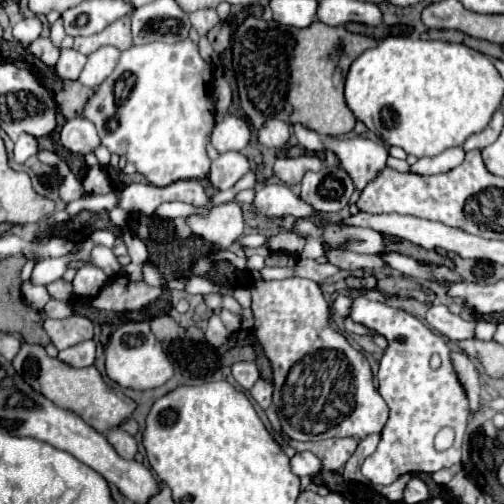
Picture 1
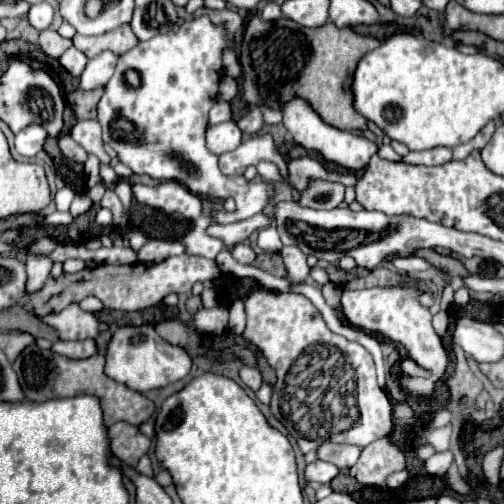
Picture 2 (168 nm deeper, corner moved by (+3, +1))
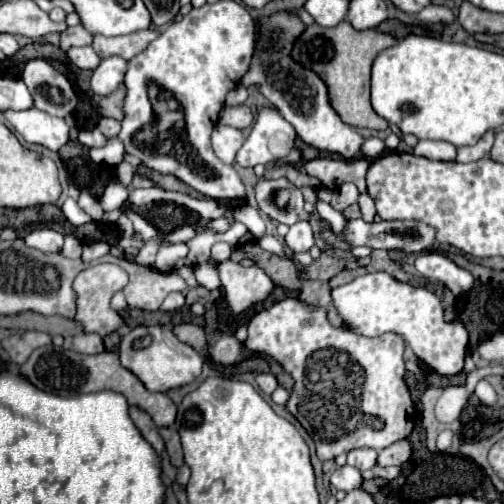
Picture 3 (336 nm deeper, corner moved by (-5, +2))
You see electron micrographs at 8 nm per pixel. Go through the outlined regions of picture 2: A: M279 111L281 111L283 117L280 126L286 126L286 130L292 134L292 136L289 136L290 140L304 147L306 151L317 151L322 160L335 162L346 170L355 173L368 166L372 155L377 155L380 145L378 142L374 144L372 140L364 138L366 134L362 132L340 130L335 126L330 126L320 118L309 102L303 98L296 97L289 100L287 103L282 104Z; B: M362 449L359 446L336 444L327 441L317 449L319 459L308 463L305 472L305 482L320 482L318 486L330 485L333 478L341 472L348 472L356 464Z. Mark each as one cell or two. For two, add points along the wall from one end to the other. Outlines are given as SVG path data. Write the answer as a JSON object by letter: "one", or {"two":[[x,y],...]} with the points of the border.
{"A":"one","B":{"two":[[318,459],[333,463],[342,471]]}}

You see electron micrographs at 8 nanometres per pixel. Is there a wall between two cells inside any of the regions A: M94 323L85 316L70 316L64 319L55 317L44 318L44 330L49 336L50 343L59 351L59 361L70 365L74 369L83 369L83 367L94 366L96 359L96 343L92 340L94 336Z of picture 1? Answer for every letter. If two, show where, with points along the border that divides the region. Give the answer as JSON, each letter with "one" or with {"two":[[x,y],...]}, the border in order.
{"A":{"two":[[91,340],[83,340],[59,351]]}}

